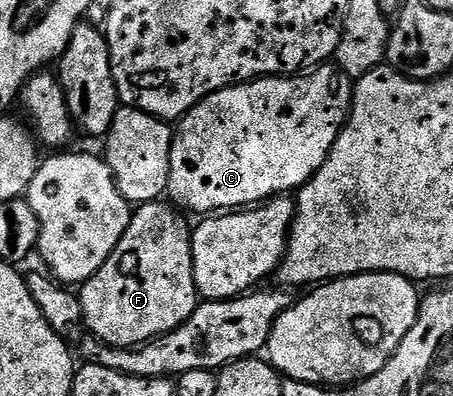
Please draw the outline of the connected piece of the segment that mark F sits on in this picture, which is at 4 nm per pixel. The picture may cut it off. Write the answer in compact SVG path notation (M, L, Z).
M158 200L139 206L133 212L132 221L126 227L122 239L118 239L118 247L114 247L114 251L106 259L106 263L102 263L100 270L90 280L79 286L78 296L82 303L84 327L89 334L92 332L91 336L97 341L103 341L106 345L117 345L119 349L124 349L127 345L143 345L144 342L150 341L154 337L160 337L163 333L169 333L177 329L197 307L198 294L194 283L194 275L192 274L192 229L190 225L184 222L185 214L183 212L177 211L171 204L168 204L169 206L164 204L163 200Z

